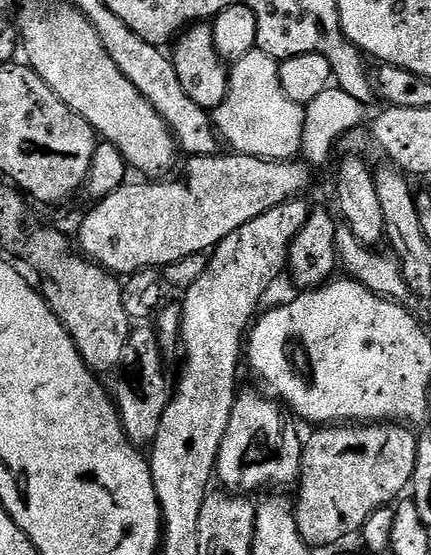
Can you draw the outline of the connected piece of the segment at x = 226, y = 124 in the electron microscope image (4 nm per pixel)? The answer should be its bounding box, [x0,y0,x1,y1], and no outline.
[213,48,304,161]

